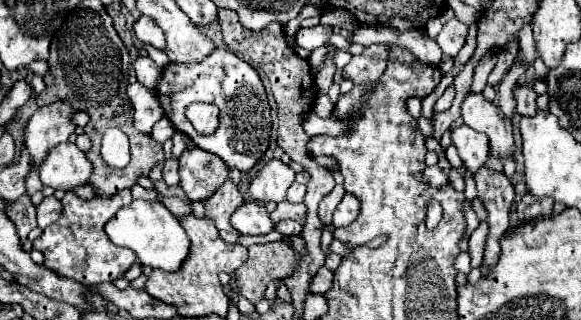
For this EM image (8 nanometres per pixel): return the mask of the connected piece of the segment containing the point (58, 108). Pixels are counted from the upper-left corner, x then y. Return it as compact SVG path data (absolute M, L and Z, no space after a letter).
M55 102L39 108L31 116L25 128L25 146L29 150L31 168L39 168L49 150L61 142L67 142L75 130L75 124L69 124L67 120L73 112L75 108L71 108L67 102Z

